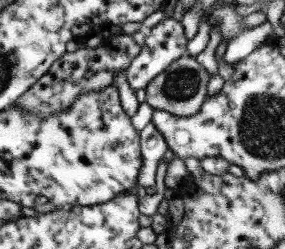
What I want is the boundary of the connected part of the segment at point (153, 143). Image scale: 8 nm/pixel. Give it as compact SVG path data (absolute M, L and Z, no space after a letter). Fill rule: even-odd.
M152 121L140 131L140 139L143 166L141 166L141 172L137 174L137 186L153 187L159 161L163 159L169 146L167 146L165 136L159 133Z

